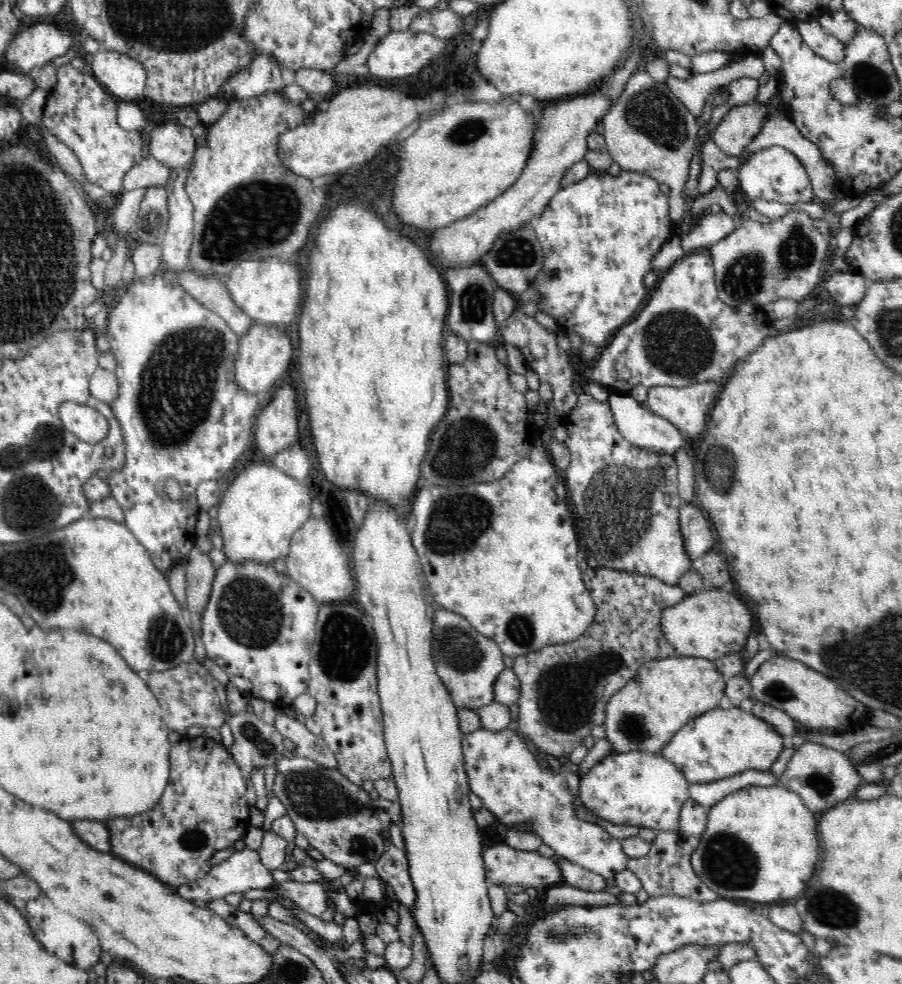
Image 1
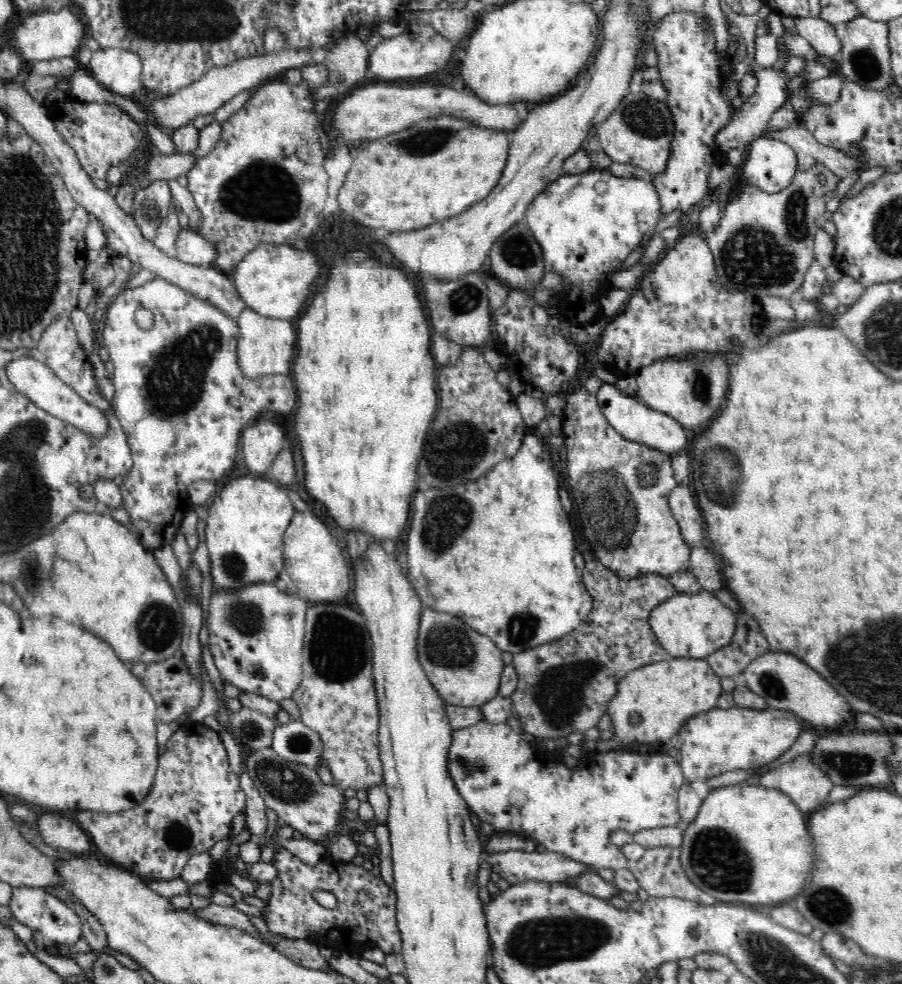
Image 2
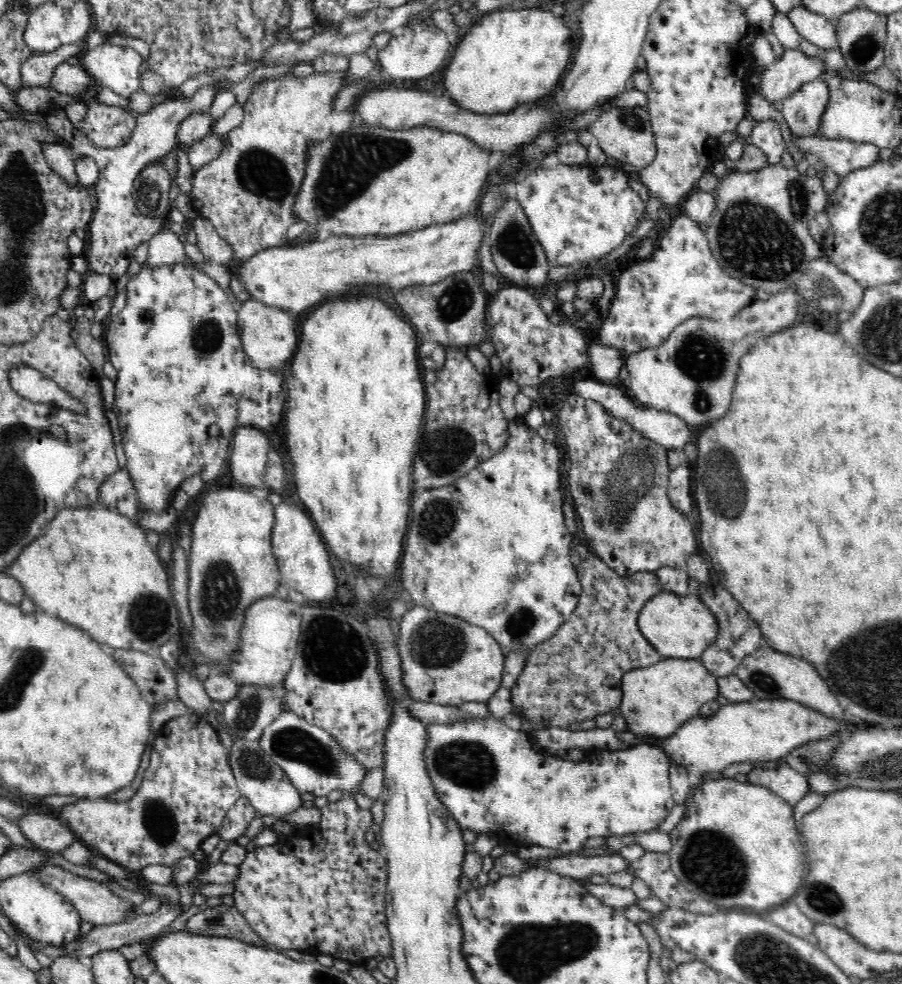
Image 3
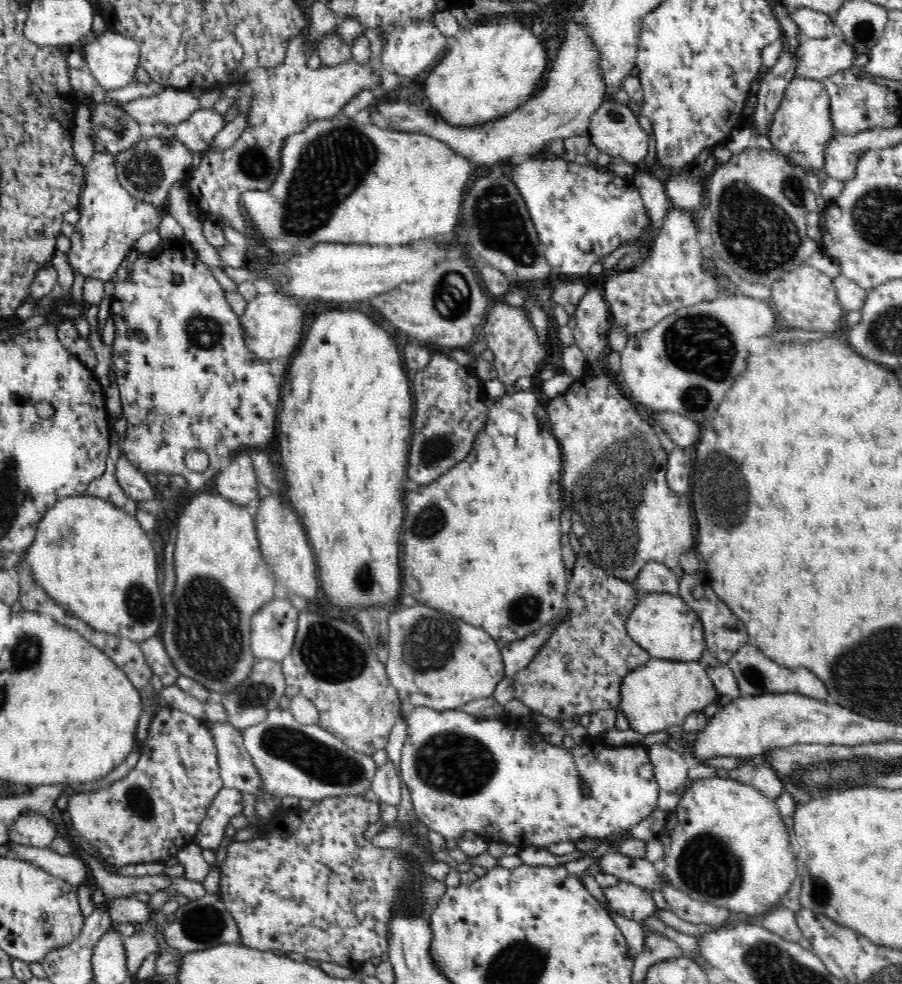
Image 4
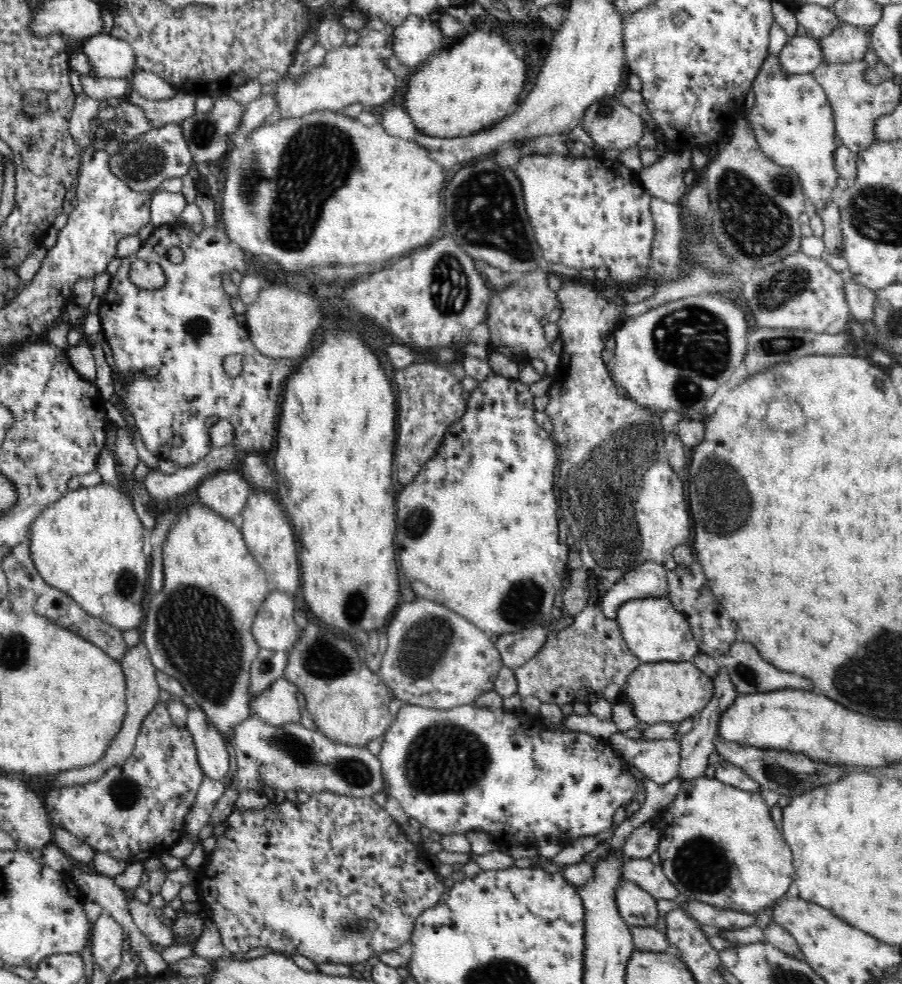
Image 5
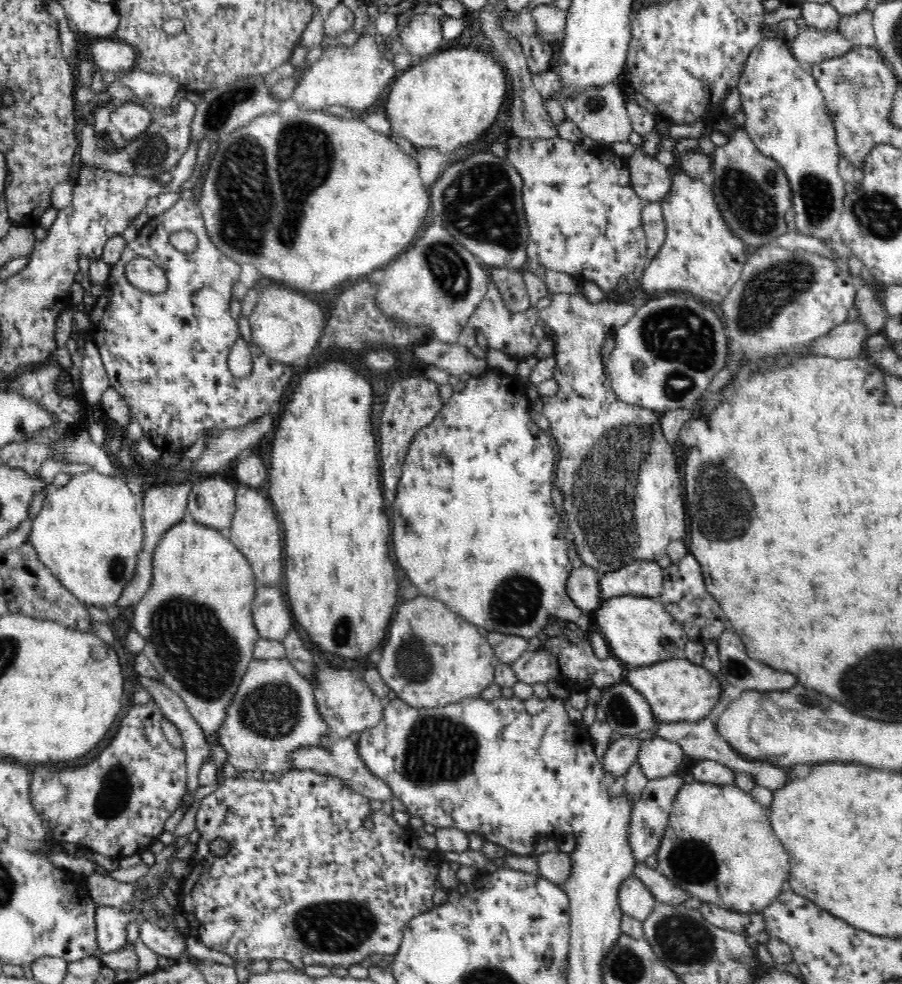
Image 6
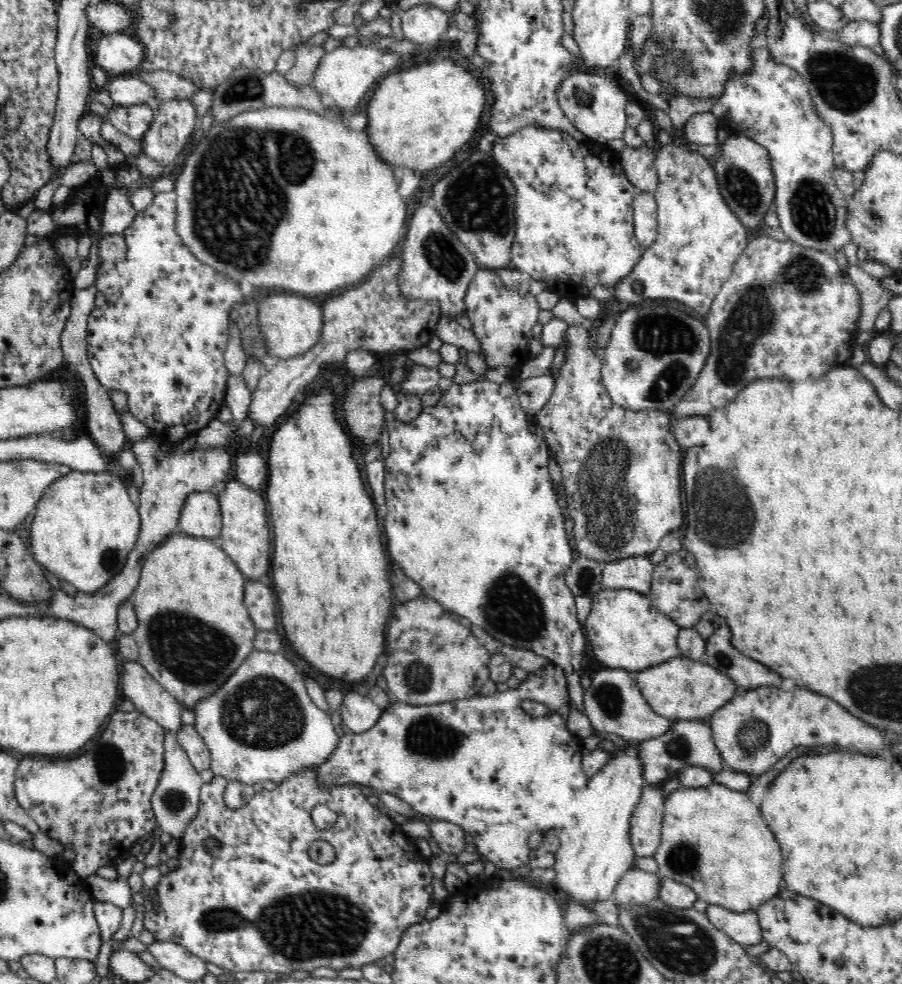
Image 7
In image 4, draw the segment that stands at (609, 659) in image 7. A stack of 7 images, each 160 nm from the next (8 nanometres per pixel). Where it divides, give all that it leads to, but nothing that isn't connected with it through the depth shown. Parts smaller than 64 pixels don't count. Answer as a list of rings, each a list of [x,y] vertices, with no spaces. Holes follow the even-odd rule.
[[[646,593],[640,596],[630,617],[626,631],[640,647],[654,659],[676,662],[700,661],[704,652],[704,627],[698,614],[680,598],[668,593]]]

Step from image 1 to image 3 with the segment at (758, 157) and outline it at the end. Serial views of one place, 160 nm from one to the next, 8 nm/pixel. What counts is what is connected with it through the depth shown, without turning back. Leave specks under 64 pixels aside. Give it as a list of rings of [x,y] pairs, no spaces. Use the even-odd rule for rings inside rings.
[[[772,119],[757,121],[752,128],[752,145],[758,147],[768,160],[768,164],[776,166],[782,160],[786,150],[786,142],[782,138],[780,126]]]

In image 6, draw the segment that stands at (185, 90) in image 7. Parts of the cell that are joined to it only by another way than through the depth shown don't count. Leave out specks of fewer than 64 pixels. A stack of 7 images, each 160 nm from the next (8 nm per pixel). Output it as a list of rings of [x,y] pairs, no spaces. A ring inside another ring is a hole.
[[[135,68],[117,75],[118,79],[116,77],[114,80],[130,88],[139,103],[150,103],[164,108],[170,106],[176,93],[182,90],[178,80],[165,72],[154,74]]]

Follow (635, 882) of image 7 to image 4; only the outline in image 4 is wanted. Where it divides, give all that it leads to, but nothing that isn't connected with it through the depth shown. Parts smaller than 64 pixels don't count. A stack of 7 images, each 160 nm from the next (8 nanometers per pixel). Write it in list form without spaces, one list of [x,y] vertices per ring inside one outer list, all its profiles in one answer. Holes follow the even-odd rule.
[[[619,881],[616,885],[603,888],[603,894],[608,906],[616,914],[639,924],[657,910],[650,891],[628,881]]]

